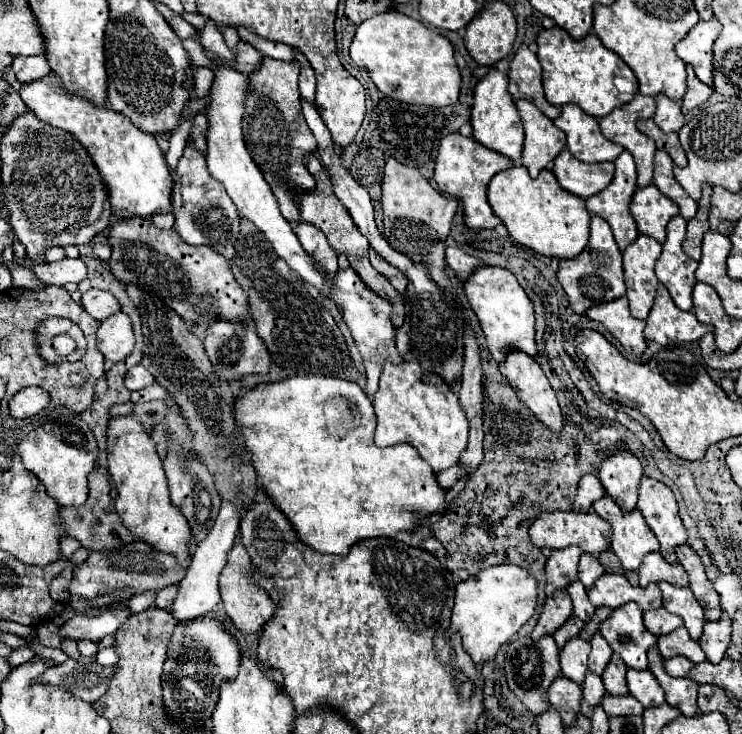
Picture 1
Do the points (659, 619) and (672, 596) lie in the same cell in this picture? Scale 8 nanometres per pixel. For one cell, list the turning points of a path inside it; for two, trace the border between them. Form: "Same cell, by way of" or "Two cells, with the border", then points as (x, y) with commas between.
Two cells, with the border (662, 607), (665, 608), (665, 610), (668, 610), (669, 612), (672, 612), (673, 614), (680, 616), (683, 619), (684, 625)

